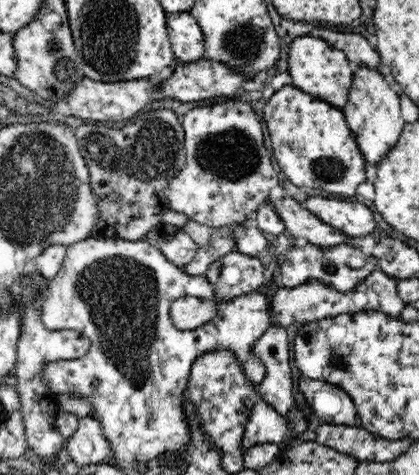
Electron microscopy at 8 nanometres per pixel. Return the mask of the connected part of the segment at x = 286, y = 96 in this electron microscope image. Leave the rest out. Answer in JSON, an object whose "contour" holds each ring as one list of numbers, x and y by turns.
{"contour":[[291,84,273,92,265,101,263,112,272,154,283,176,298,187,338,193,340,200,349,200,355,195,357,184,364,182,366,164,341,109]]}

